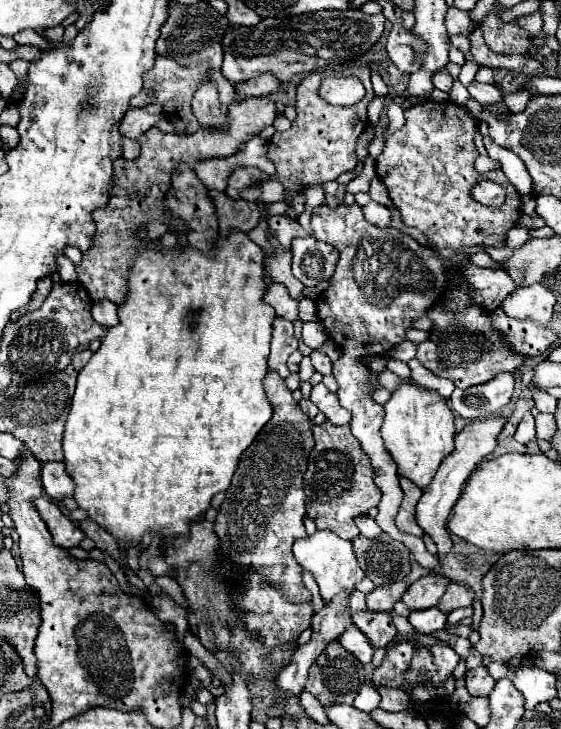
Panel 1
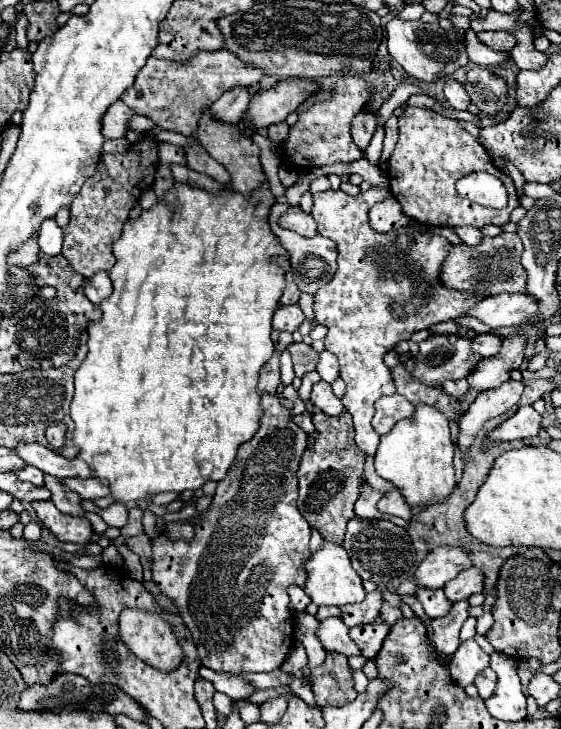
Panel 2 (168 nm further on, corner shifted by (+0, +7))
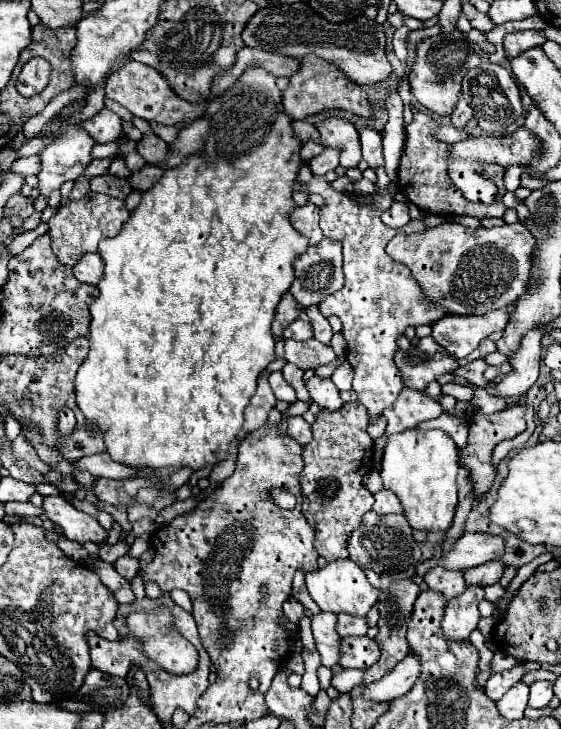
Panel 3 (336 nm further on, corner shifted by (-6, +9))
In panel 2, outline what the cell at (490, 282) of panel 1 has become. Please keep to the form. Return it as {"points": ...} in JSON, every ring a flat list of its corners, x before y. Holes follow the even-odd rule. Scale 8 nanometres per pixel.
{"points":[[386,182,358,196,348,196,342,190,320,192,314,194,312,206,318,234,338,244,338,270,330,284,314,294,316,322,328,328,324,344,326,350,340,360,340,378,346,382,342,402,352,416,356,444,366,454,374,454,380,440,380,434,372,428,374,402,396,392,392,372,384,364,384,354,418,330,464,316,482,300,440,286,438,272,450,250,446,238,426,230,412,230,414,248,408,254,396,254,396,250,392,250,392,238,396,238,396,234,372,230,368,210,384,198,390,198]]}

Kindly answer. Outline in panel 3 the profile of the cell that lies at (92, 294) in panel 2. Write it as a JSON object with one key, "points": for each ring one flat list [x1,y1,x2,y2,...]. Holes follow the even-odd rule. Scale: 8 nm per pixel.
{"points":[[100,254,82,256,82,260,74,266,74,276,84,284,94,284,96,286,104,276]]}

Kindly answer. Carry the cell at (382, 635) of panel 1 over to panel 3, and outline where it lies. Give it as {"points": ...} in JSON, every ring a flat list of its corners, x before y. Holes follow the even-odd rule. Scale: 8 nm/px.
{"points":[[348,636,342,640,342,658,344,668,368,668,380,658,378,642,370,636]]}

